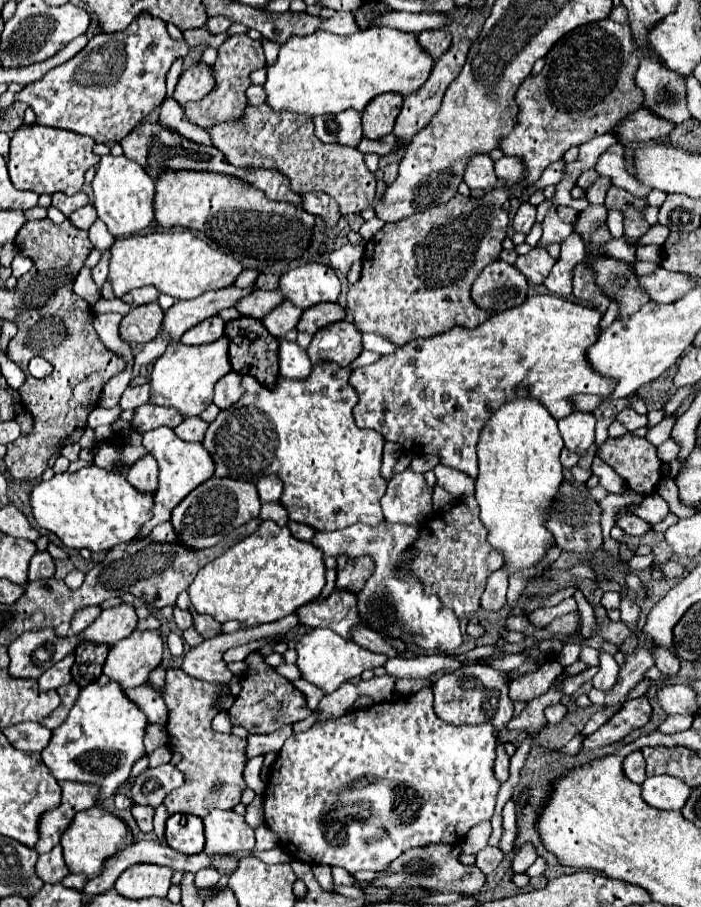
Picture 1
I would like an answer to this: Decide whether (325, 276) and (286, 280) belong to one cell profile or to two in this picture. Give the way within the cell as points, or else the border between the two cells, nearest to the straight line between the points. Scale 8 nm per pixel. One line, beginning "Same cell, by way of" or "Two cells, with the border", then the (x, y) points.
Same cell, by way of (307, 282)

